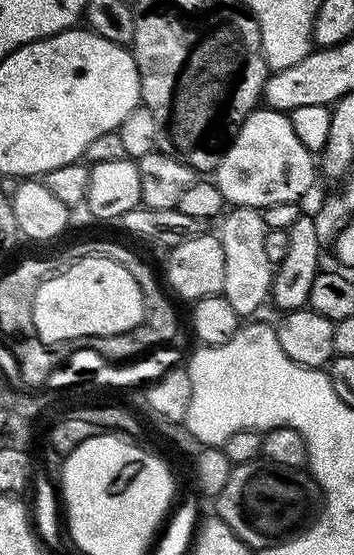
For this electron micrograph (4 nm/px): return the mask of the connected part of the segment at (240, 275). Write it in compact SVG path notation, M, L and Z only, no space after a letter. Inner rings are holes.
M233 206L219 219L218 237L222 253L226 255L226 280L223 298L230 300L230 308L241 316L252 314L263 302L269 301L272 292L274 265L265 255L264 243L268 226L263 213L253 206Z

